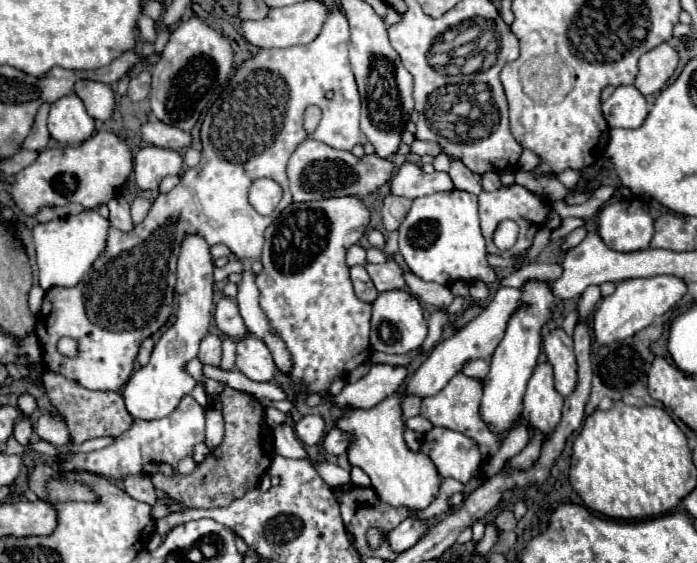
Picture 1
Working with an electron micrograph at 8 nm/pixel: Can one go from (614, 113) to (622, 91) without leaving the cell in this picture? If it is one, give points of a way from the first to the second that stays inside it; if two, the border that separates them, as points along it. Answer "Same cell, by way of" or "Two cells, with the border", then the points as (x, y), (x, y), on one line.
Same cell, by way of (622, 112)

